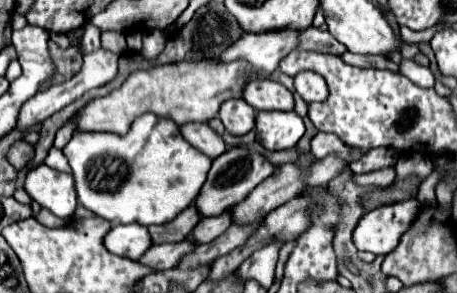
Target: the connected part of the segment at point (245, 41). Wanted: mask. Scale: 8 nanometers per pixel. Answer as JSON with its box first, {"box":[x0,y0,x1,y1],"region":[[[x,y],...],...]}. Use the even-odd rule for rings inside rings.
{"box":[219,29,299,77],"region":[[[279,29],[279,33],[245,33],[235,45],[231,45],[219,59],[221,61],[235,61],[245,59],[253,63],[257,69],[257,77],[269,77],[279,61],[295,51],[299,45],[299,33],[293,29]]]}

